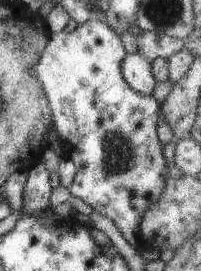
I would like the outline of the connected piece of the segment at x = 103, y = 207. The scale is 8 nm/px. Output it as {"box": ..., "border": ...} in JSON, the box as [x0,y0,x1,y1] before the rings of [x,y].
{"box":[33,19,169,250],"border":[[[92,19],[90,21],[78,24],[77,28],[73,32],[55,32],[49,34],[47,45],[43,50],[41,59],[35,64],[33,73],[34,76],[42,83],[44,92],[48,97],[48,102],[52,111],[52,123],[55,126],[55,130],[59,133],[60,141],[62,142],[62,148],[64,156],[70,158],[77,169],[75,178],[73,178],[73,184],[69,186],[69,193],[73,197],[80,198],[83,202],[87,203],[93,211],[96,211],[99,215],[105,216],[119,228],[119,231],[123,234],[123,237],[135,248],[141,250],[142,246],[138,238],[138,227],[141,221],[142,215],[161,197],[163,188],[166,181],[169,178],[167,161],[164,156],[164,145],[159,141],[157,133],[157,122],[160,112],[161,104],[152,96],[144,96],[134,92],[124,80],[122,76],[122,63],[126,58],[126,50],[123,46],[123,42],[120,40],[120,36],[117,35],[105,21],[99,21]]]}

